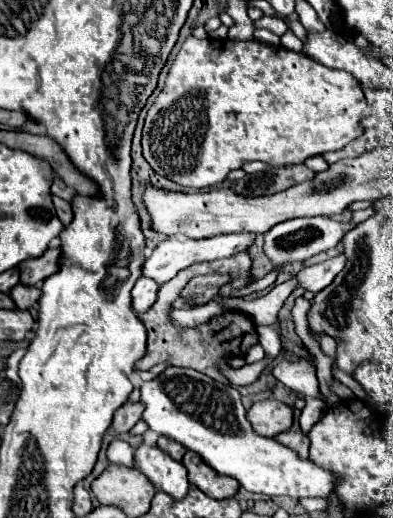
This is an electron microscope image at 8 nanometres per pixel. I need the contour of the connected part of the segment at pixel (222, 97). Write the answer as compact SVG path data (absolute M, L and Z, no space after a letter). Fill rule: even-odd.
M188 37L182 45L182 49L178 51L166 85L162 89L162 93L156 97L154 105L148 109L146 115L146 125L144 125L144 135L142 135L142 149L144 149L144 157L148 159L150 167L162 175L172 179L174 183L182 185L182 187L192 187L192 189L204 189L204 187L212 187L216 183L222 183L230 171L240 169L244 163L248 161L266 161L272 165L296 165L296 163L304 163L308 157L312 155L322 155L326 151L338 151L340 147L348 145L350 141L354 141L356 137L362 135L362 127L360 127L360 119L370 115L370 107L366 105L362 87L358 85L358 81L346 73L346 71L334 71L330 67L322 67L322 63L310 59L304 53L294 53L288 51L284 47L272 47L272 45L264 45L260 41L232 41L232 39L196 39L196 37Z

